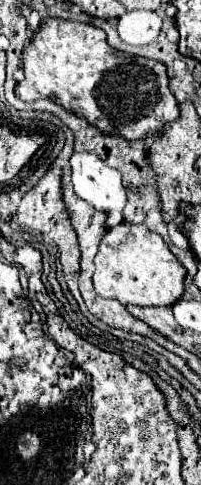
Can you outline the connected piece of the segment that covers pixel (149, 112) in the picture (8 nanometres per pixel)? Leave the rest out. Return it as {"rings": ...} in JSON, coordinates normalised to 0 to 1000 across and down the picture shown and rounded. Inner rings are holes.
{"rings":[[[279,35],[209,39],[189,68],[169,68],[149,89],[119,97],[109,142],[129,159],[80,175],[80,196],[109,208],[179,208],[249,200],[308,221],[368,221],[348,229],[368,233],[398,229],[398,237],[418,237],[448,258],[488,262],[517,274],[587,274],[627,287],[716,287],[736,270],[786,274],[786,266],[806,266],[826,249],[866,249],[896,237],[886,208],[836,184],[826,134],[766,122],[577,105],[567,97],[537,93],[517,64],[438,47],[328,43]]]}

